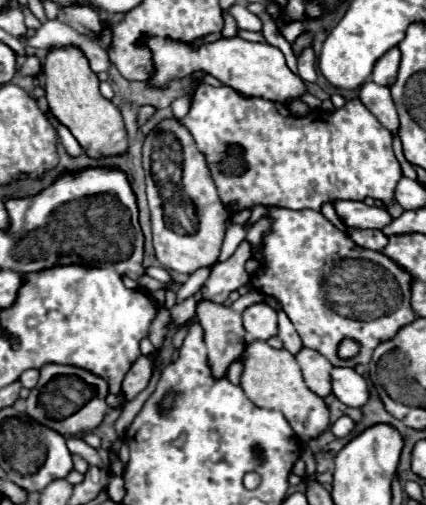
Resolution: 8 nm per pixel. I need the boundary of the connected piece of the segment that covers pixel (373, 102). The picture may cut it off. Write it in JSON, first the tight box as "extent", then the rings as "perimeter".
{"extent":[359,81,399,133],"perimeter":[[[367,81],[359,91],[359,99],[381,121],[383,127],[397,133],[399,117],[397,117],[397,111],[395,111],[395,105],[393,105],[393,99],[391,99],[391,93],[387,87]]]}

